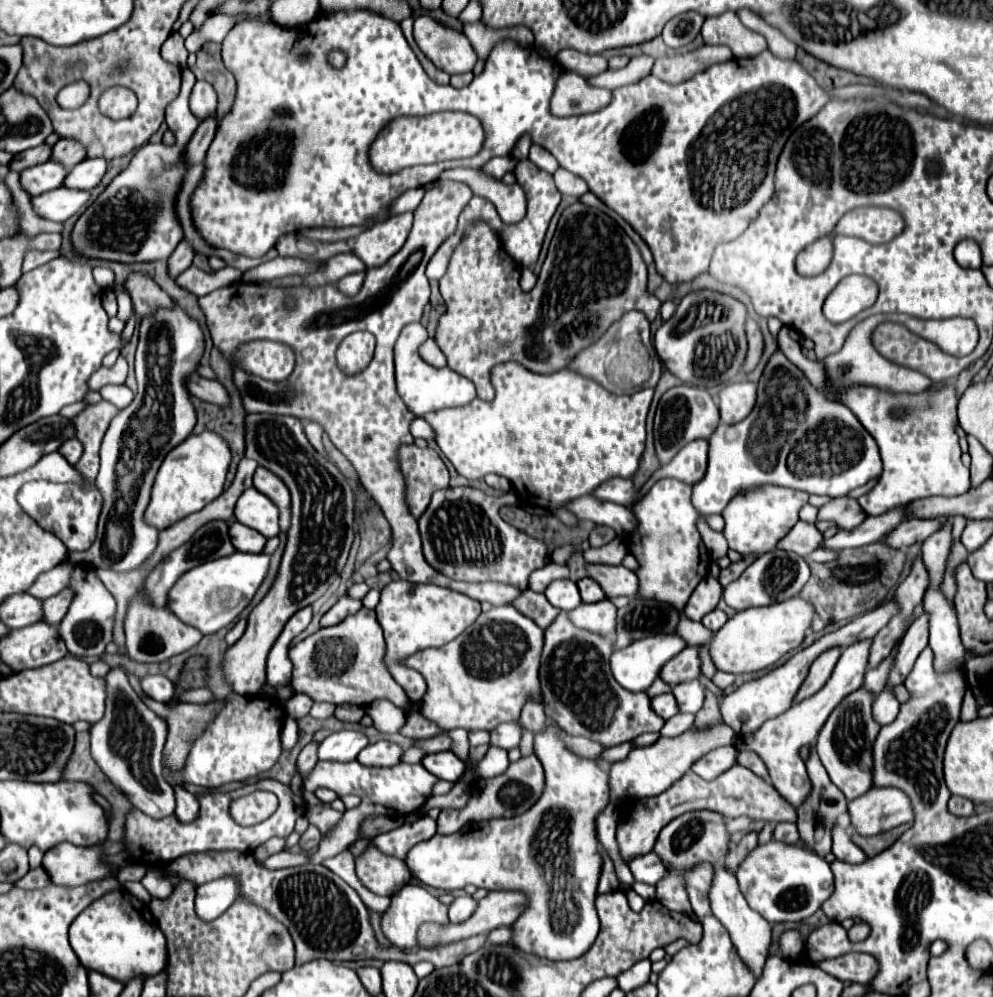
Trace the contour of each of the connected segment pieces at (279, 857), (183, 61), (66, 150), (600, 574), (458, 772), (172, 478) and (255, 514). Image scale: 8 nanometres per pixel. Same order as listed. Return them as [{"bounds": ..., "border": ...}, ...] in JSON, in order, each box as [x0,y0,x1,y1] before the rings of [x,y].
[{"bounds":[261,850,309,870],"border":[[[283,850],[283,852],[277,852],[277,854],[269,856],[265,862],[261,862],[261,866],[265,866],[267,870],[279,870],[279,868],[299,866],[299,864],[307,864],[307,862],[309,862],[309,858],[303,852],[295,854],[295,852]]]},{"bounds":[161,32,189,68],"border":[[[173,32],[173,34],[165,40],[165,44],[163,44],[163,48],[161,48],[163,60],[167,60],[169,64],[179,66],[179,68],[185,68],[185,66],[187,66],[187,54],[189,54],[189,52],[185,50],[183,38],[181,38],[179,32]]]},{"bounds":[51,138,87,168],"border":[[[61,138],[53,146],[53,154],[51,154],[51,160],[63,162],[63,166],[67,166],[67,168],[73,168],[75,164],[79,164],[85,158],[87,158],[85,146],[77,140],[71,140],[71,138]]]},{"bounds":[587,564,639,598],"border":[[[587,564],[589,576],[603,588],[607,598],[627,596],[635,598],[639,594],[639,578],[633,570],[625,566],[591,566]]]},{"bounds":[421,752,467,782],"border":[[[437,752],[437,754],[427,754],[421,762],[431,774],[435,774],[441,780],[449,780],[449,782],[457,782],[467,766],[465,762],[461,762],[453,752]]]},{"bounds":[147,430,231,530],"border":[[[205,430],[201,434],[191,434],[179,446],[175,446],[175,450],[171,450],[163,460],[163,466],[159,468],[151,492],[147,522],[163,530],[163,526],[171,526],[171,522],[177,522],[187,514],[203,510],[209,502],[221,496],[229,464],[231,464],[231,448],[223,436],[211,430]]]},{"bounds":[235,488,279,538],"border":[[[247,488],[235,506],[235,520],[255,528],[265,538],[273,538],[279,534],[279,510],[277,506],[259,490]]]}]

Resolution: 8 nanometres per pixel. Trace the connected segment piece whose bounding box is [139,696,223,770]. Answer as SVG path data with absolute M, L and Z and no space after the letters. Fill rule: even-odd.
M139 696L155 714L167 718L169 734L163 763L170 770L181 770L191 750L191 742L205 730L207 722L211 722L215 714L223 708L223 700L215 700L209 704L179 704L179 706L163 706L149 696Z

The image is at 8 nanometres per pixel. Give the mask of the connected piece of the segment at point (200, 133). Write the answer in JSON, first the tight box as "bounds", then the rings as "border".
{"bounds":[187,116,217,164],"border":[[[209,116],[199,124],[199,130],[195,130],[195,134],[191,138],[191,146],[187,146],[187,158],[191,158],[191,164],[205,160],[205,154],[215,138],[215,130],[217,130],[215,116]]]}

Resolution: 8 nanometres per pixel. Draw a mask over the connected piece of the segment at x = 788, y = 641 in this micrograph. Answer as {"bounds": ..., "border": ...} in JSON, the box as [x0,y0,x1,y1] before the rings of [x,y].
{"bounds":[709,596,815,674],"border":[[[801,596],[771,606],[741,610],[733,618],[729,618],[727,624],[713,636],[709,654],[717,670],[723,672],[743,674],[743,672],[765,670],[773,666],[777,660],[781,660],[787,652],[801,646],[805,632],[813,622],[813,616],[815,616],[815,608]]]}

